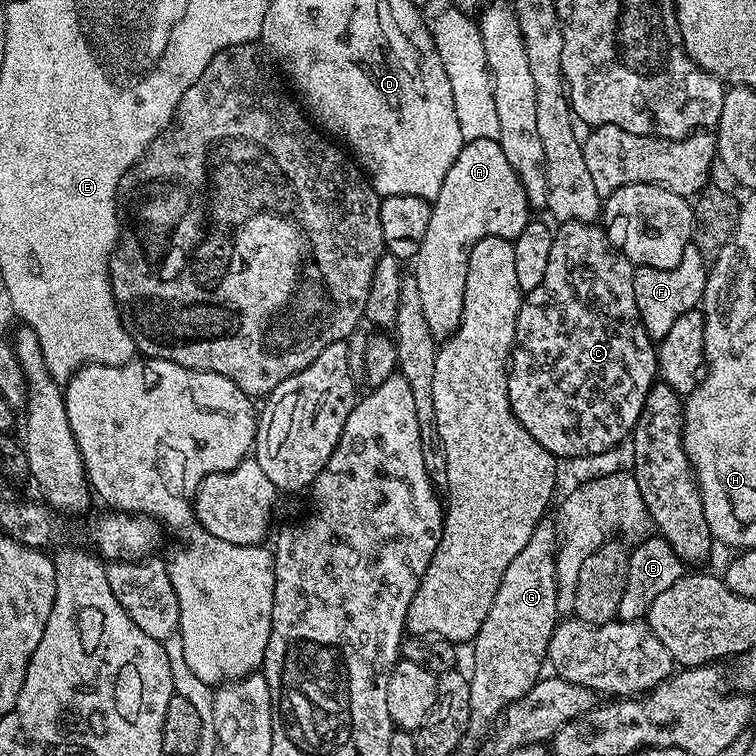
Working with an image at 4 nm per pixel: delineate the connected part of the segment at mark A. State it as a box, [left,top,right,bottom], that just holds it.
[414,138,530,342]

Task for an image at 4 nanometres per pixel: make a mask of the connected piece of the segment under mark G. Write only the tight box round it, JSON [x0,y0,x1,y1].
[468,518,561,742]

